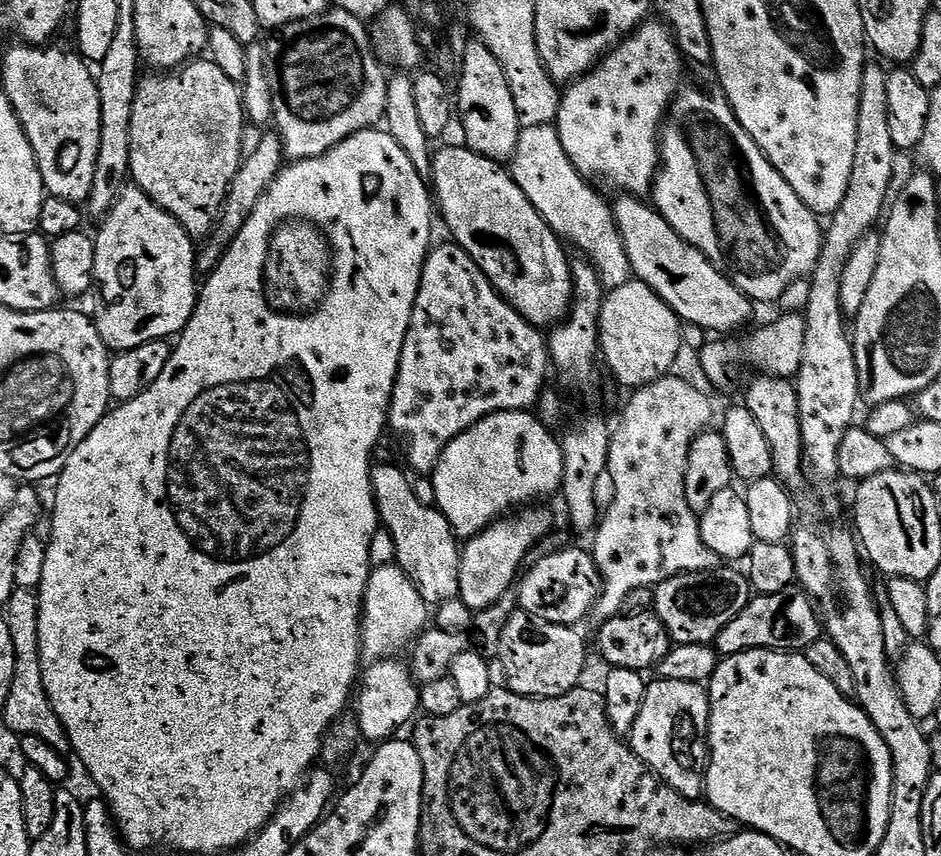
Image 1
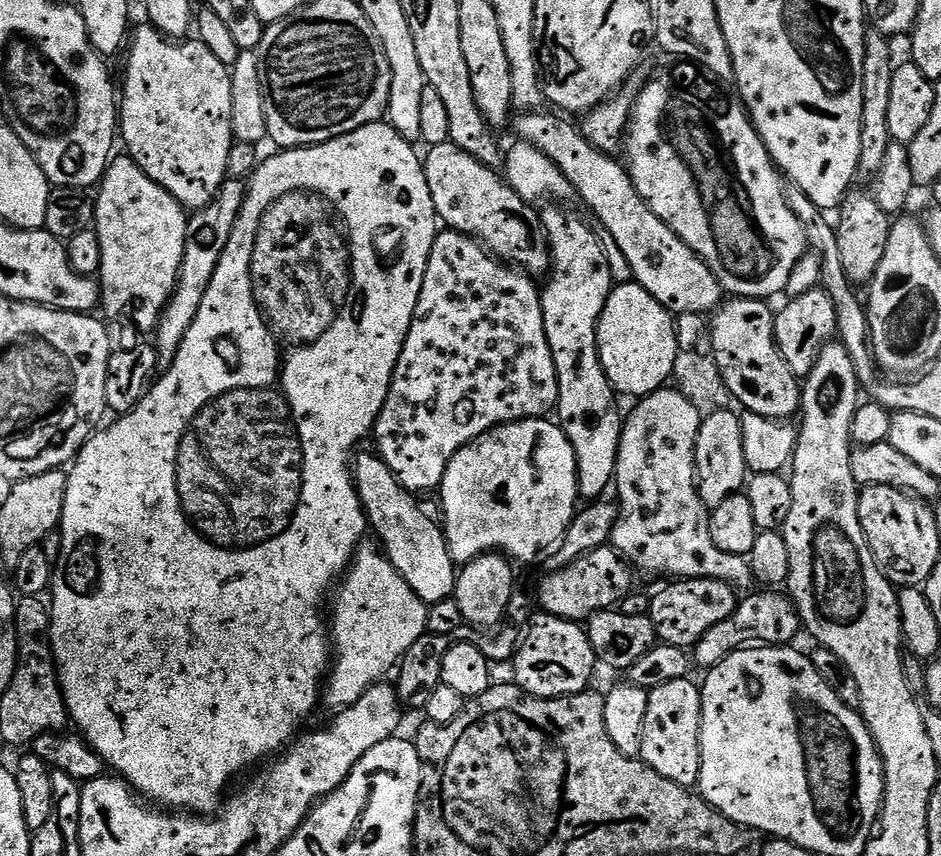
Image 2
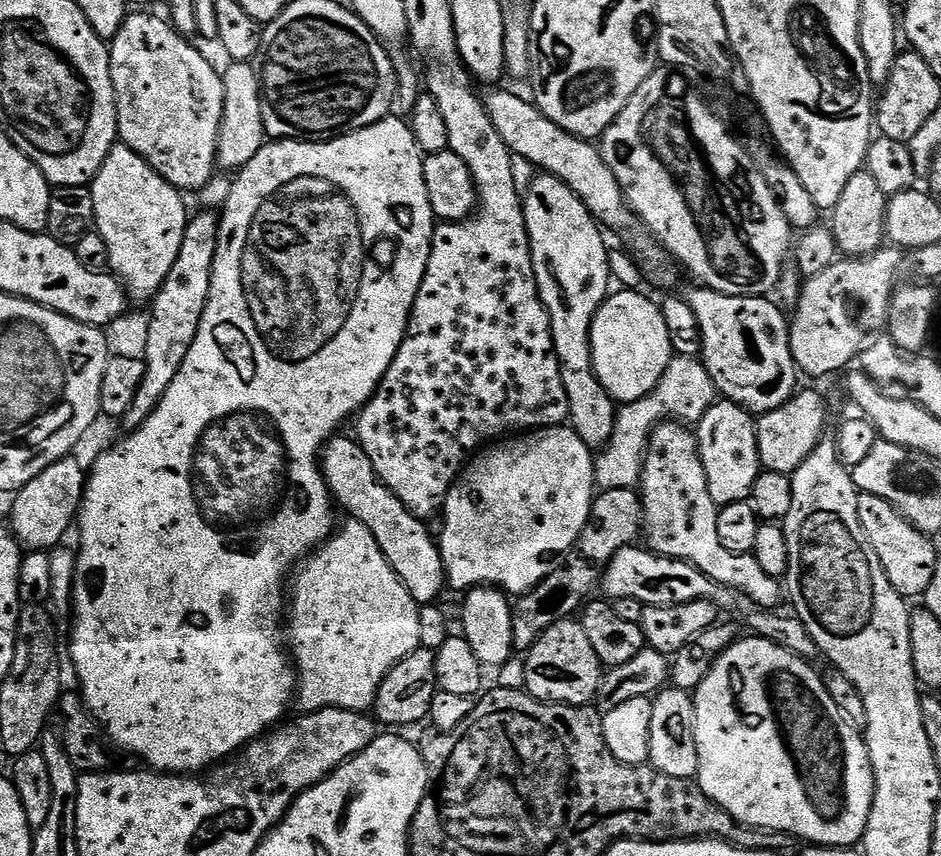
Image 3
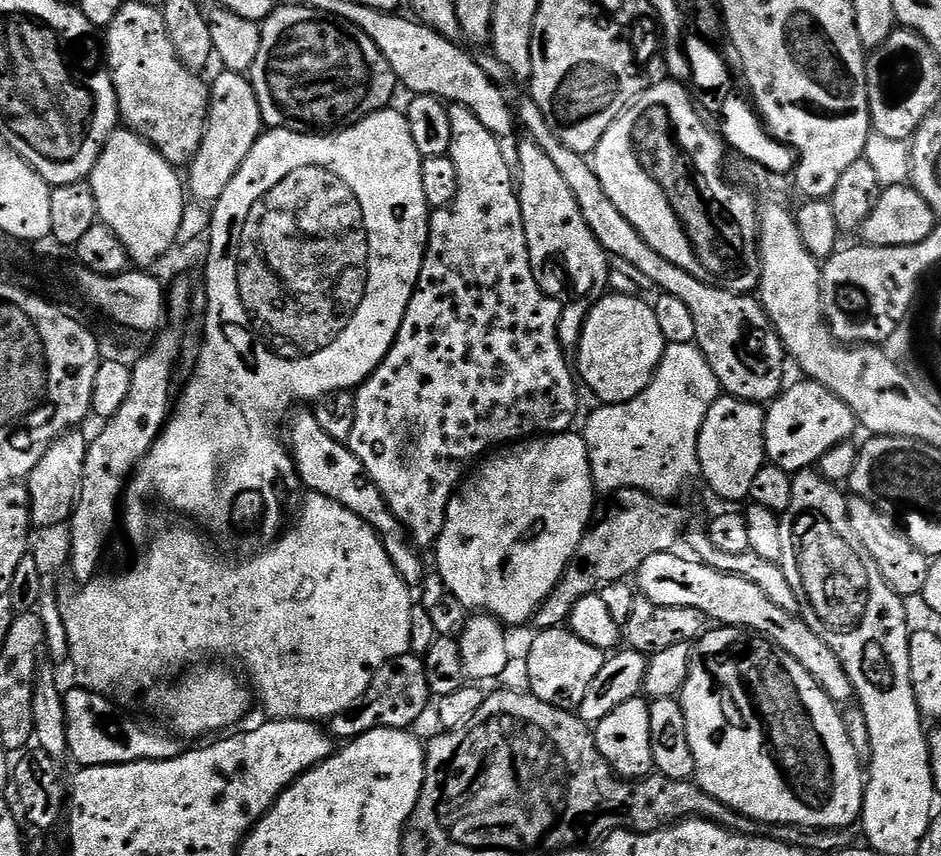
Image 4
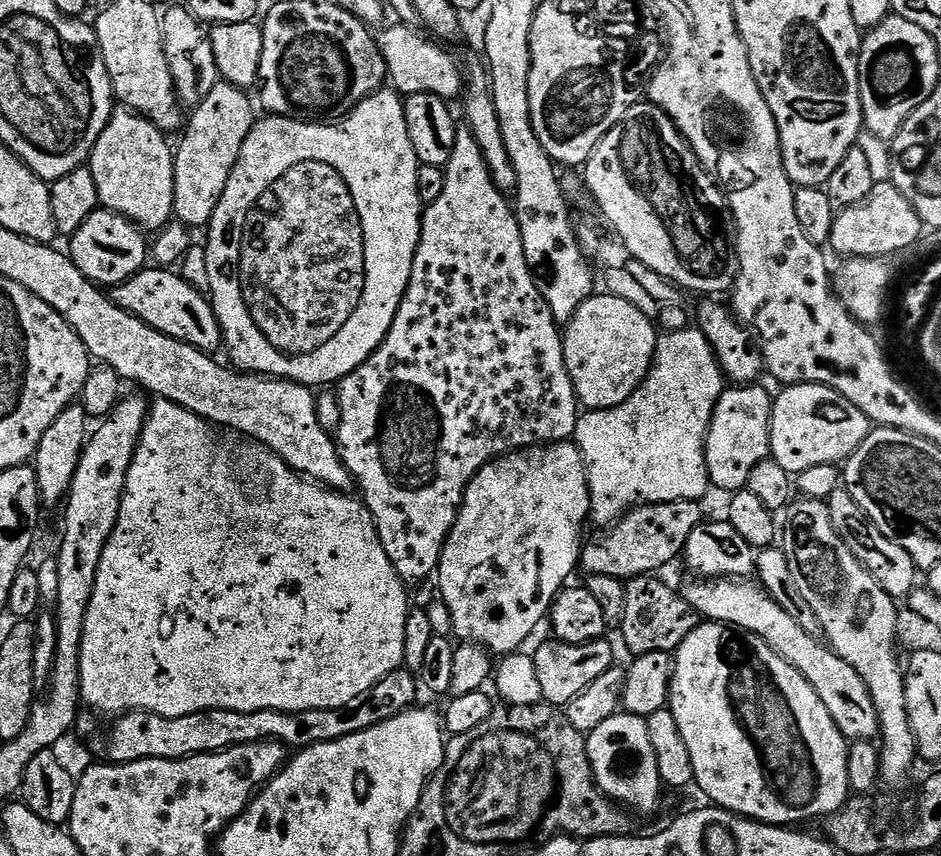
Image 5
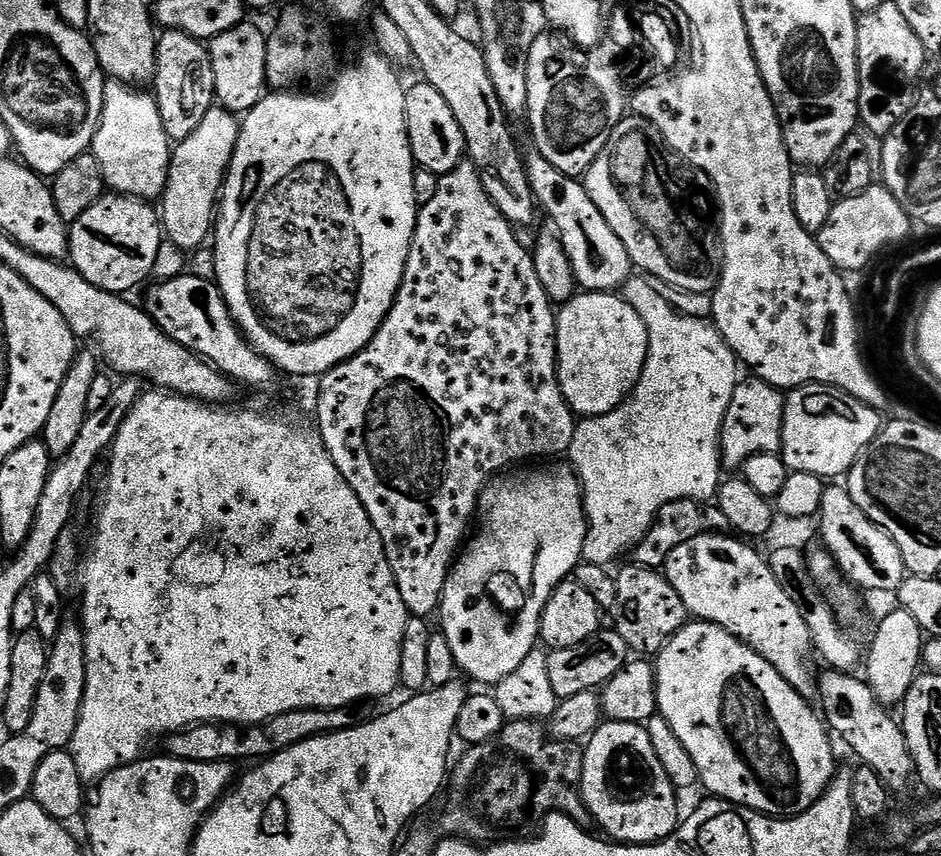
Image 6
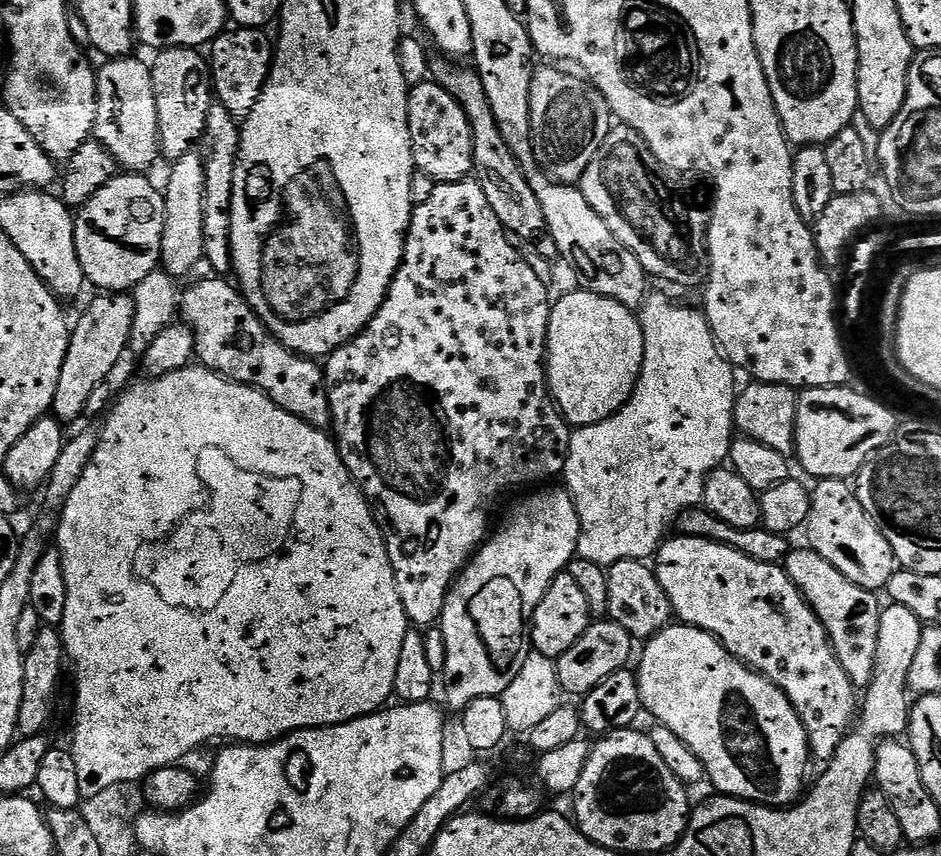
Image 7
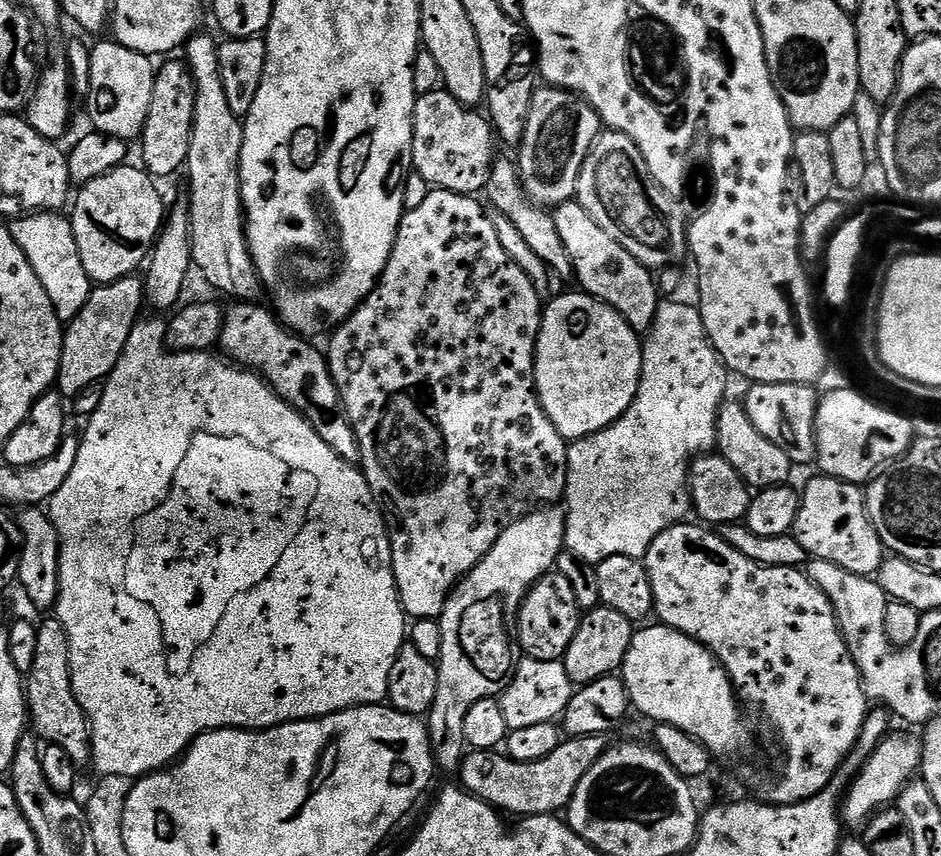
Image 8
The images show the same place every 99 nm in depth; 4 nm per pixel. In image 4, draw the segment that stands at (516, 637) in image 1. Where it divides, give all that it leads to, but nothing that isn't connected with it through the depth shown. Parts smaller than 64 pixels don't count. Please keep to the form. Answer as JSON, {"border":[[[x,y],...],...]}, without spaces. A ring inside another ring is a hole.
{"border":[[[567,627],[546,628],[535,633],[536,641],[526,655],[526,663],[530,673],[530,692],[542,702],[550,706],[579,709],[582,698],[586,698],[586,690],[590,690],[590,682],[598,678],[598,670],[602,670],[606,656],[600,649],[590,646],[590,642],[582,642]]]}

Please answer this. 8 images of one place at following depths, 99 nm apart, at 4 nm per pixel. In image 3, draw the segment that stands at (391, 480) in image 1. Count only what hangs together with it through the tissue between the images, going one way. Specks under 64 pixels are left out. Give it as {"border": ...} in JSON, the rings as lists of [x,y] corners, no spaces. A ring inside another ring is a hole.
{"border":[[[337,434],[322,449],[322,471],[328,491],[335,503],[340,504],[378,542],[382,554],[398,574],[400,581],[410,590],[416,603],[437,603],[440,591],[446,588],[444,563],[440,557],[440,545],[428,533],[429,525],[417,518],[386,485],[376,479],[376,471],[366,450],[355,439],[347,440],[344,434]]]}

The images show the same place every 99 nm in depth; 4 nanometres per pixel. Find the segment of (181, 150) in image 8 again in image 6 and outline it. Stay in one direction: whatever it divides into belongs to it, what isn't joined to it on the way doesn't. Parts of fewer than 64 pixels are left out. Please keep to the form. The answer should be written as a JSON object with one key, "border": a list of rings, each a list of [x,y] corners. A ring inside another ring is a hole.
{"border":[[[164,30],[159,33],[156,41],[154,95],[169,141],[179,142],[190,138],[198,122],[202,122],[202,118],[206,118],[206,114],[217,103],[214,66],[210,62],[207,47],[201,41],[185,32]]]}

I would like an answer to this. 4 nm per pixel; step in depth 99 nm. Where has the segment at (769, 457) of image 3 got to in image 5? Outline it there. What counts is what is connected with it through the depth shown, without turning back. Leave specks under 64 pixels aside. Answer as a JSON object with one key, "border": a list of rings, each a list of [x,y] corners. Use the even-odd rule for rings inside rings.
{"border":[[[789,384],[783,390],[776,392],[772,401],[772,421],[770,422],[770,446],[772,447],[771,459],[782,466],[782,470],[799,474],[810,470],[810,466],[823,464],[839,465],[847,461],[848,457],[862,446],[870,431],[870,421],[854,402],[850,402],[842,394],[824,384]]]}

